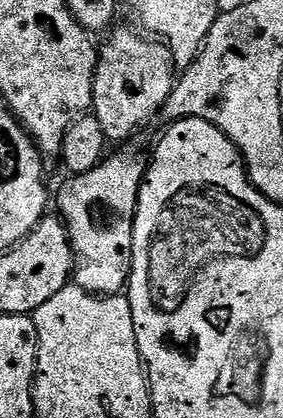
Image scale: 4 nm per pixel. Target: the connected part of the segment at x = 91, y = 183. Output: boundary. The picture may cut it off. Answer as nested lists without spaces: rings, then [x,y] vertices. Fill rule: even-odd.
[[[118,149],[114,156],[103,158],[102,161],[95,165],[88,172],[82,174],[75,174],[70,177],[66,184],[62,187],[62,192],[56,195],[56,203],[62,206],[62,212],[60,212],[60,218],[63,223],[66,224],[66,232],[70,234],[70,244],[74,250],[74,273],[72,276],[73,282],[77,286],[82,287],[85,291],[91,292],[95,295],[113,295],[121,292],[123,288],[127,286],[130,278],[130,266],[132,265],[132,233],[134,232],[134,218],[138,212],[138,188],[141,187],[143,179],[146,178],[146,168],[148,166],[147,160],[142,160],[142,155],[138,151],[122,151],[126,149]]]

